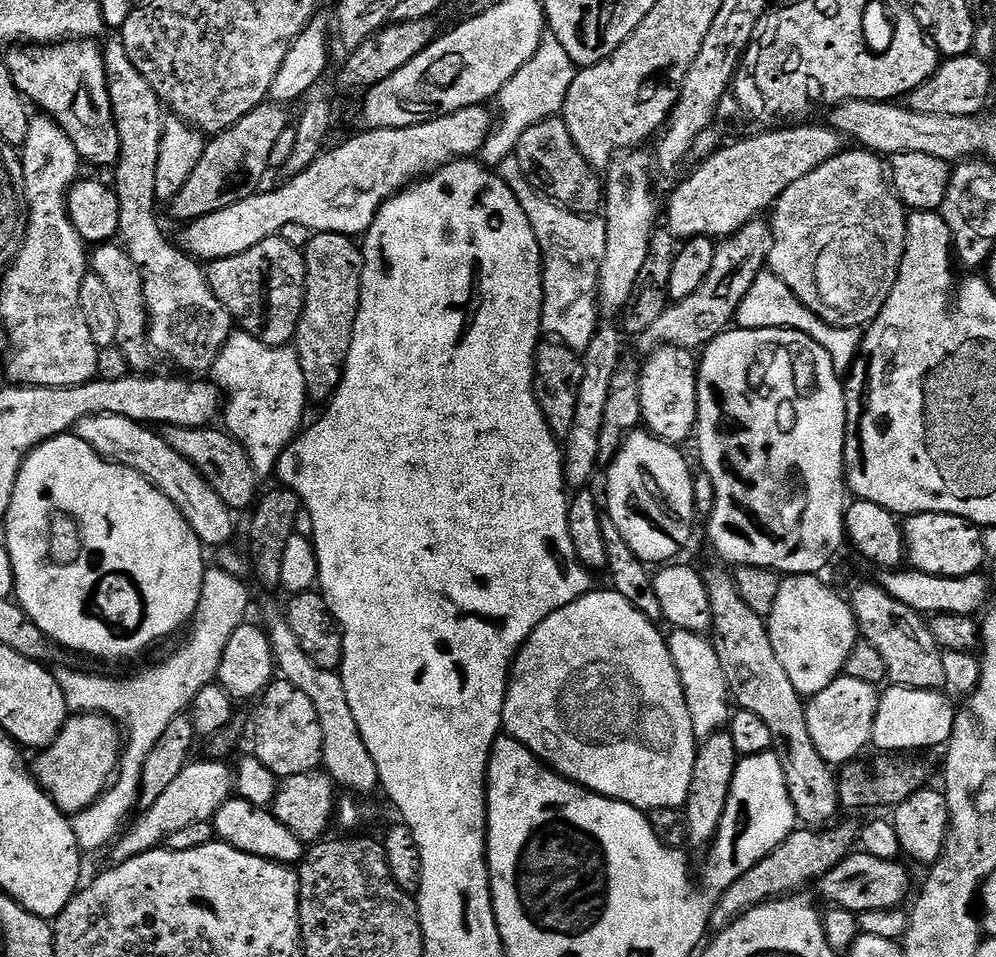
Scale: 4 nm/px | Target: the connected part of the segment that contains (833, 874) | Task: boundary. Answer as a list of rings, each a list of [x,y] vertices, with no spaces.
[[[863,850],[853,851],[842,863],[820,877],[818,887],[829,905],[844,908],[847,912],[861,913],[883,908],[895,909],[903,905],[908,892],[908,872],[895,859],[872,857]]]

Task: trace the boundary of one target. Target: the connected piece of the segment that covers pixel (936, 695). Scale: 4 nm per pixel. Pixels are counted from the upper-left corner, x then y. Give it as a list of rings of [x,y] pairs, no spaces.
[[[895,686],[885,687],[880,692],[871,747],[873,749],[881,748],[884,754],[900,754],[896,752],[916,754],[919,748],[938,747],[939,749],[947,745],[950,734],[954,730],[957,709],[957,705],[951,704],[947,698],[949,699],[943,691],[931,692],[930,690],[914,690]]]

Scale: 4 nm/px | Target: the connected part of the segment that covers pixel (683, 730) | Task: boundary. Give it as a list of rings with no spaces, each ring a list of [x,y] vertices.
[[[593,590],[587,592],[582,598],[562,606],[554,614],[550,614],[540,625],[528,635],[528,641],[517,652],[512,661],[508,693],[504,699],[504,723],[503,731],[513,736],[518,742],[525,744],[532,753],[543,760],[553,772],[560,773],[567,780],[573,780],[575,784],[590,792],[596,792],[599,796],[605,796],[611,800],[621,800],[630,806],[641,810],[654,808],[678,808],[683,809],[686,798],[690,794],[690,778],[694,774],[694,758],[698,741],[694,734],[694,722],[690,722],[690,710],[686,710],[686,694],[682,690],[682,678],[678,678],[678,670],[674,666],[674,658],[670,658],[670,650],[665,633],[659,632],[657,625],[646,614],[634,610],[622,594],[605,590]]]

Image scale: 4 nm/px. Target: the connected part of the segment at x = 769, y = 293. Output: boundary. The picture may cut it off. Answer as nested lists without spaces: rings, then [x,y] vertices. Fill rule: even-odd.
[[[770,270],[761,271],[757,276],[754,286],[742,298],[742,302],[736,311],[735,327],[749,328],[750,330],[770,330],[771,328],[789,328],[795,332],[806,334],[830,354],[837,372],[841,374],[851,373],[852,363],[860,352],[862,339],[861,329],[858,328],[835,328],[830,326],[820,316],[815,316],[800,299]]]

